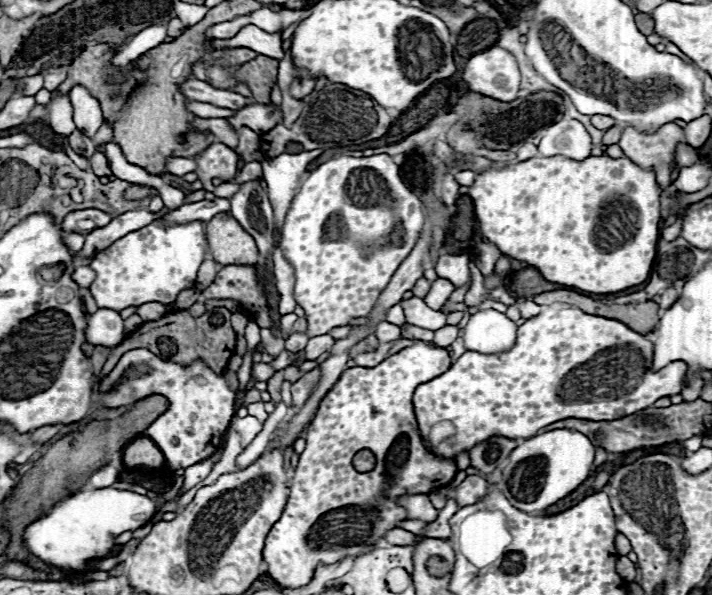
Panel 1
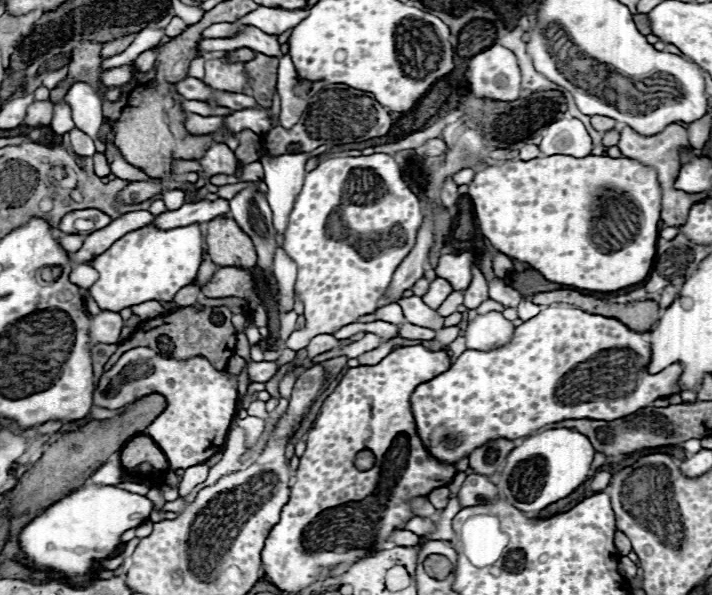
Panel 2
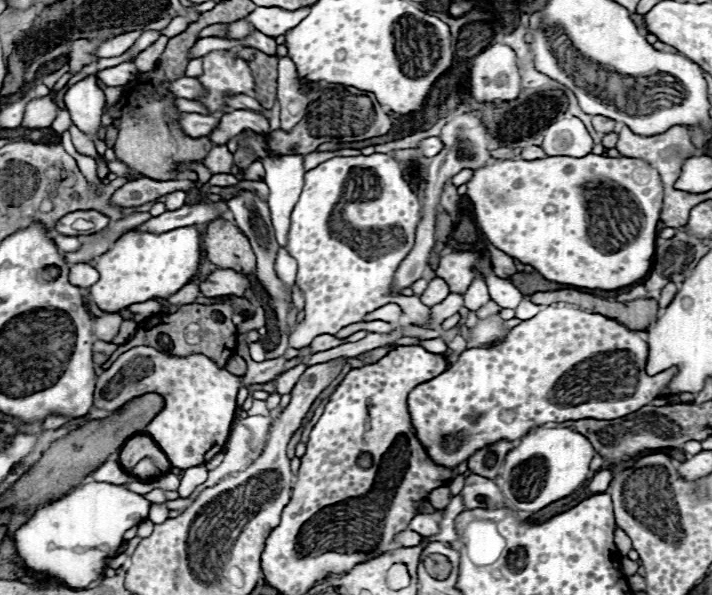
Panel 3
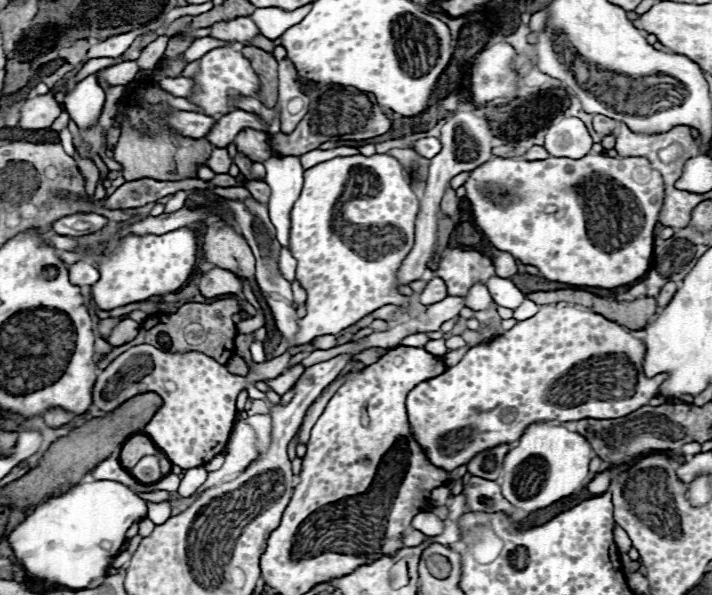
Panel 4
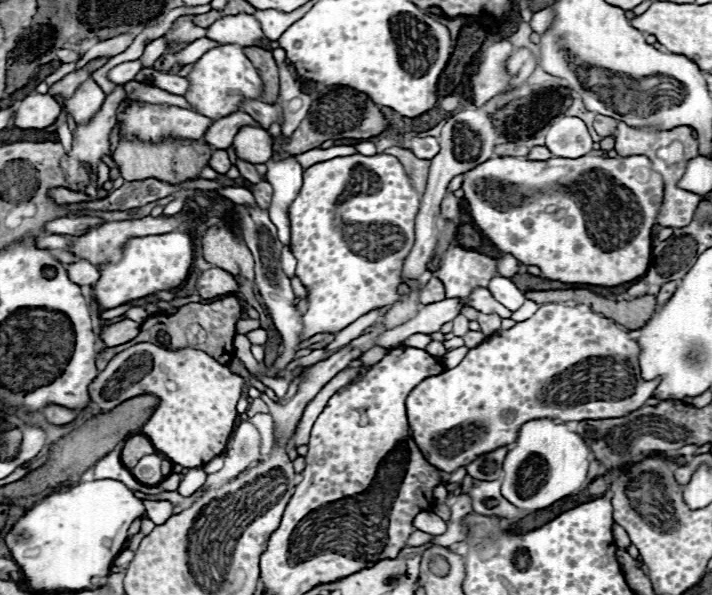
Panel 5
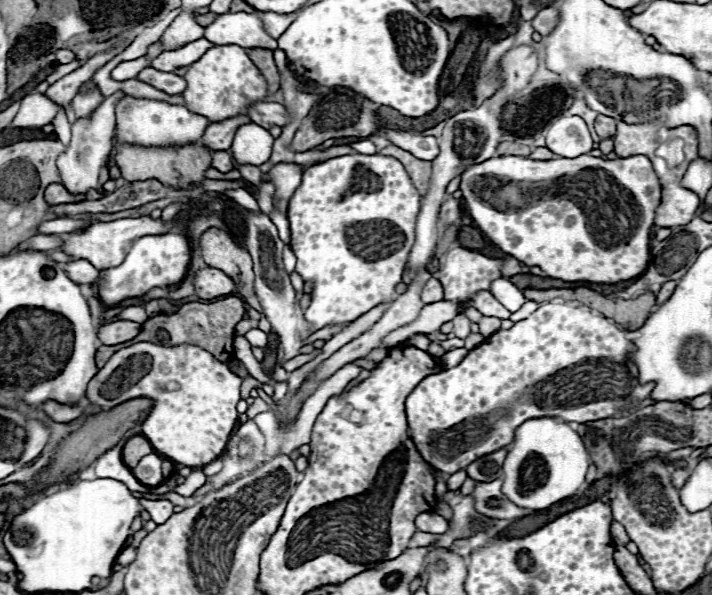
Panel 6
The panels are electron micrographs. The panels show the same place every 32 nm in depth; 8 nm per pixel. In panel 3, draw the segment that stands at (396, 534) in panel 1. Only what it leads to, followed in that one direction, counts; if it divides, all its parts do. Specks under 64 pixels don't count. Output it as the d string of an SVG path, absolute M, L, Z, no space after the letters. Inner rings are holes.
M404 530L404 532L400 532L400 534L396 536L396 542L400 542L402 546L418 546L418 544L422 542L422 538L424 538L424 536L420 536L420 534L414 532L414 530Z

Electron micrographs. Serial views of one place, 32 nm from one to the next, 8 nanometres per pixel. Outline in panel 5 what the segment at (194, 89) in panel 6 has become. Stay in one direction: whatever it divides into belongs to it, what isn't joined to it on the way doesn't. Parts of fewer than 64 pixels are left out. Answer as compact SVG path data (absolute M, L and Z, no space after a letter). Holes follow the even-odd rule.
M224 44L208 50L194 68L186 76L190 86L184 98L188 100L194 112L204 112L204 116L212 120L220 120L220 116L230 116L232 112L242 110L240 104L246 100L258 100L264 94L264 82L258 76L252 62L244 56L244 50L236 44Z

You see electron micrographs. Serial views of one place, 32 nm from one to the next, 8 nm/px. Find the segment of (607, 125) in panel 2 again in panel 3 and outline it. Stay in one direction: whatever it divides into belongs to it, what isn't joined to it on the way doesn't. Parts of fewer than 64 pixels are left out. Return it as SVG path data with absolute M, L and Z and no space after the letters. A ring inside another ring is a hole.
M594 116L594 118L592 118L592 126L594 126L596 132L608 134L608 132L614 132L616 122L614 122L612 118L606 118L606 116Z

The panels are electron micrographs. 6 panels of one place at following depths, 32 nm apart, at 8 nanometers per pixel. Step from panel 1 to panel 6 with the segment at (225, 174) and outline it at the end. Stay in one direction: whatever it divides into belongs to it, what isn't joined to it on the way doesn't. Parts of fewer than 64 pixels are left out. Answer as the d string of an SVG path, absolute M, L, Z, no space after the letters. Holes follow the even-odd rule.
M226 150L214 152L212 154L212 168L216 168L216 170L226 174L226 172L230 172L234 168L234 162L232 162L232 158L230 158L230 154Z

